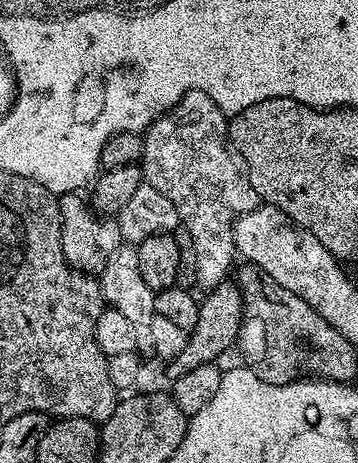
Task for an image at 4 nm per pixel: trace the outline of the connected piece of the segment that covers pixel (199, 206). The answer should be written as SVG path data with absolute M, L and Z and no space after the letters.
M188 90L176 106L149 124L142 137L144 155L140 157L138 165L144 171L145 183L158 188L158 192L162 192L162 196L166 196L166 200L170 200L170 204L178 208L180 225L190 232L193 240L197 260L197 283L201 287L204 285L204 288L217 286L229 277L233 269L232 258L237 257L232 235L236 220L256 209L262 202L254 192L254 184L250 184L250 176L246 172L242 156L228 139L228 118L220 111L218 104L214 104L214 100L206 96L206 92Z

